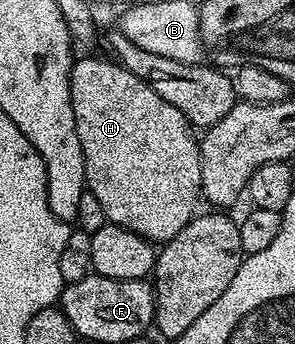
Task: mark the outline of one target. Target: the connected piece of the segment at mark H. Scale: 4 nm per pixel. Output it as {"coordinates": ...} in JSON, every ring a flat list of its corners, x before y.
{"coordinates":[[83,56,71,68,73,116,85,156,87,190,97,196,110,225,141,234,152,244,173,240,200,209,200,139,187,117,161,100,145,80,110,57,91,57]]}

